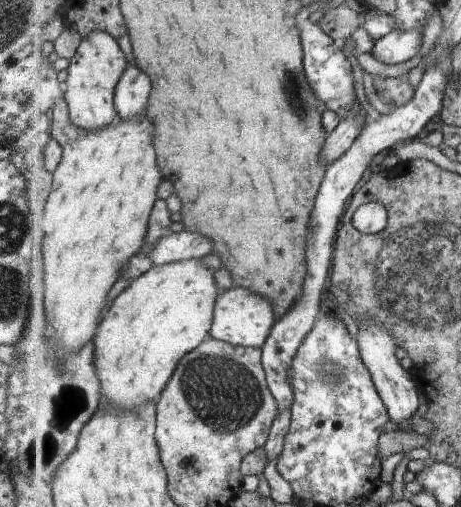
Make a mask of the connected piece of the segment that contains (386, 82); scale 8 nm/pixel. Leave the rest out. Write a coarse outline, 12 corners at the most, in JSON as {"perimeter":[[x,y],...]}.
{"perimeter":[[408,72],[373,76],[373,91],[392,110],[408,105],[419,84]]}

